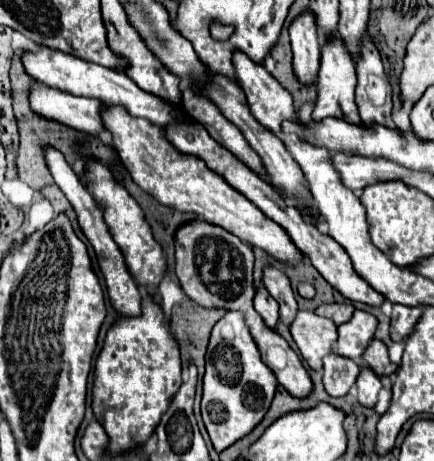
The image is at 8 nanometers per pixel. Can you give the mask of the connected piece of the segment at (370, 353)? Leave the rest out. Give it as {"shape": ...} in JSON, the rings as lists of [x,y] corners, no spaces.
{"shape":[[[374,339],[374,341],[368,345],[368,349],[364,351],[362,359],[364,359],[364,363],[366,363],[378,377],[382,377],[382,375],[392,375],[392,373],[396,373],[396,369],[398,369],[398,365],[394,365],[394,363],[388,359],[388,349],[386,349],[386,345],[384,345],[382,341],[378,341],[378,339]]]}

